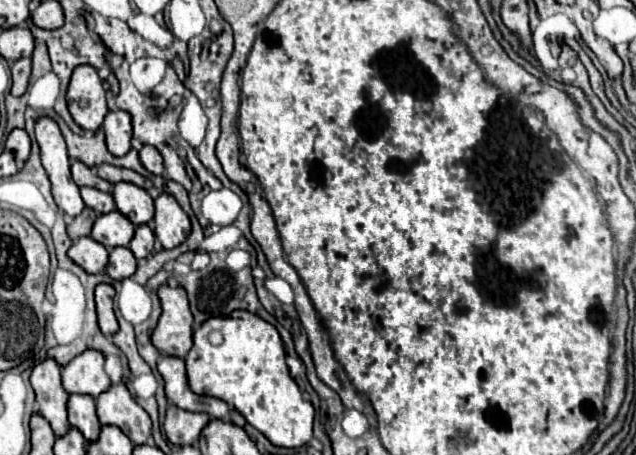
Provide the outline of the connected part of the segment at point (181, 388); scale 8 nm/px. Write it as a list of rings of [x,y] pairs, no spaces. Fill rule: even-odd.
[[[164,354],[158,362],[158,372],[164,376],[166,398],[170,402],[190,412],[206,412],[210,414],[210,418],[228,420],[230,406],[224,400],[214,398],[214,396],[198,396],[190,390],[184,358]]]

